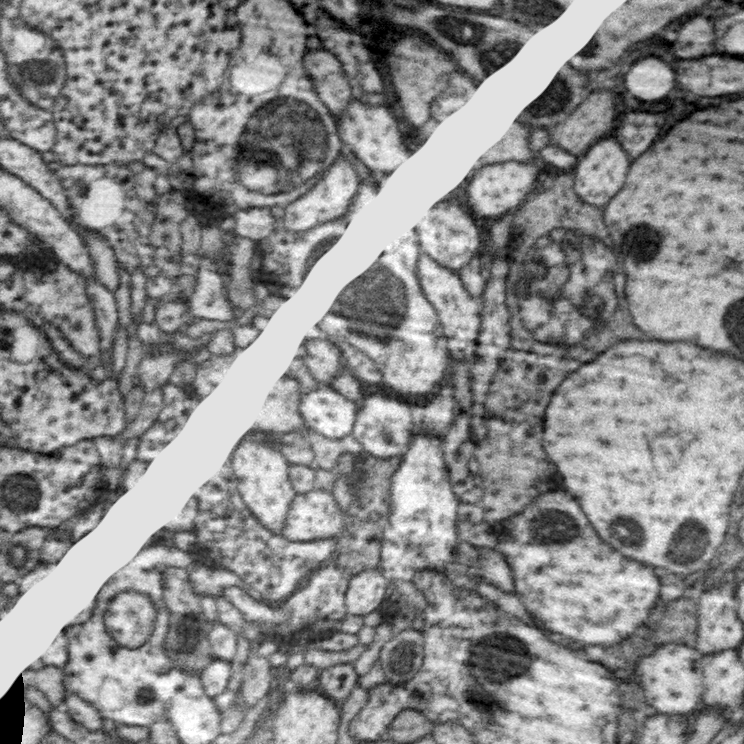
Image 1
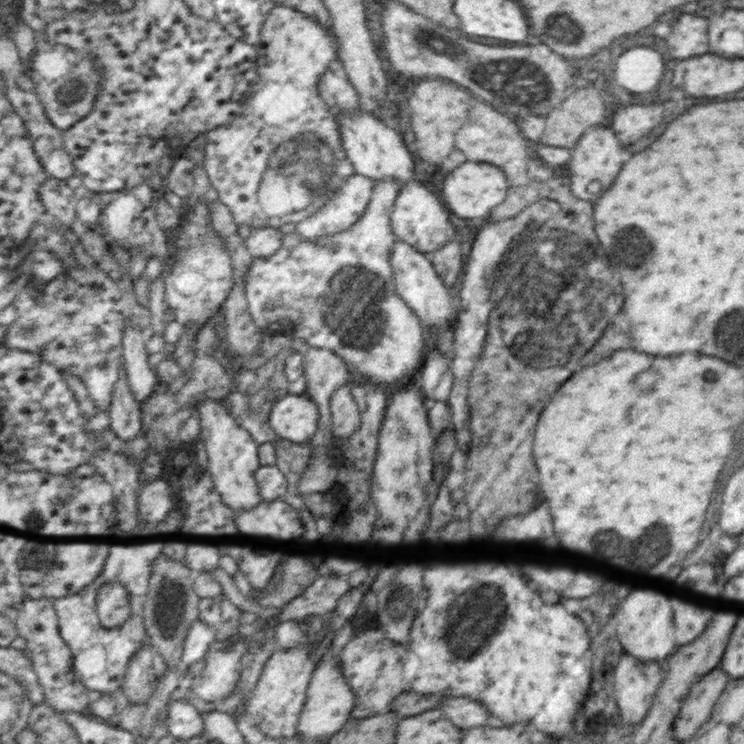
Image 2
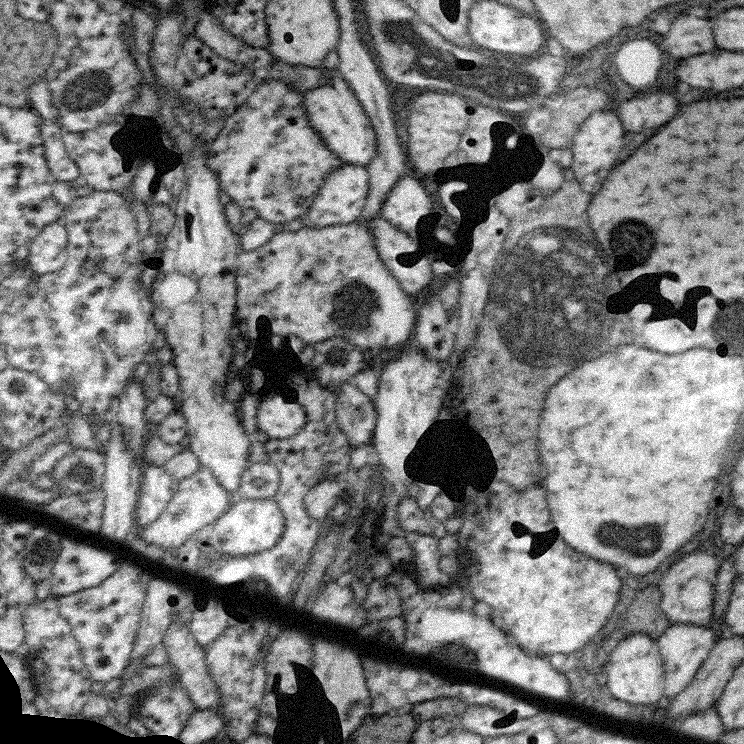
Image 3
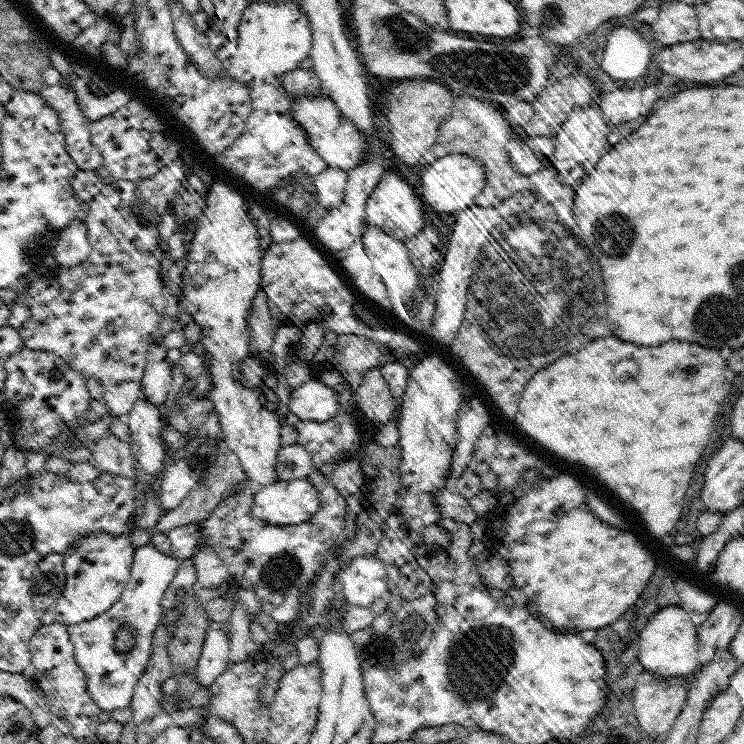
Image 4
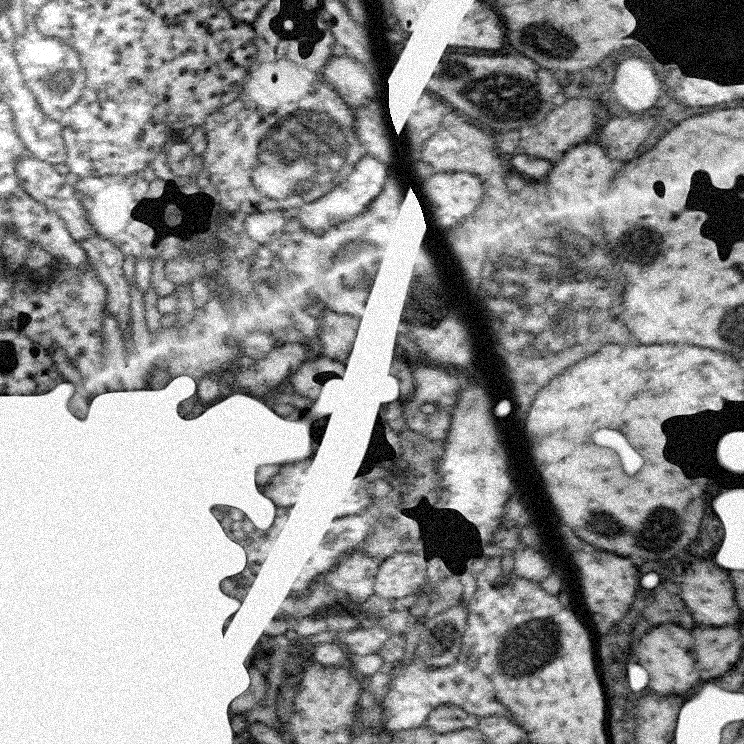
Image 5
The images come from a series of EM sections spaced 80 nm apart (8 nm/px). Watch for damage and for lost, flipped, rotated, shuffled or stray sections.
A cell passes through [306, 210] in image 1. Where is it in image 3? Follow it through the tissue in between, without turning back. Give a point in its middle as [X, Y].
[341, 201]

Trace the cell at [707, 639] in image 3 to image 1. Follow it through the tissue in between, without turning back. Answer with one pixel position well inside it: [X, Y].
[725, 677]

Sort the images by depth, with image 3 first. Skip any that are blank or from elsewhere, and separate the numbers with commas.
3, 4, 2, 5, 1

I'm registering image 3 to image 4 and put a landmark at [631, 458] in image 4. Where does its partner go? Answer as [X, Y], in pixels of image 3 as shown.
[653, 465]

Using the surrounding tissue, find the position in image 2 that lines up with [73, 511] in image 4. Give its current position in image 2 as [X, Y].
[57, 516]

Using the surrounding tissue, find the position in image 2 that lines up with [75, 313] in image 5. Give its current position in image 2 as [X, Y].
[85, 327]

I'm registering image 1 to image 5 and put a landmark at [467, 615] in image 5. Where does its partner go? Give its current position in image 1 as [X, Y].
[425, 628]

